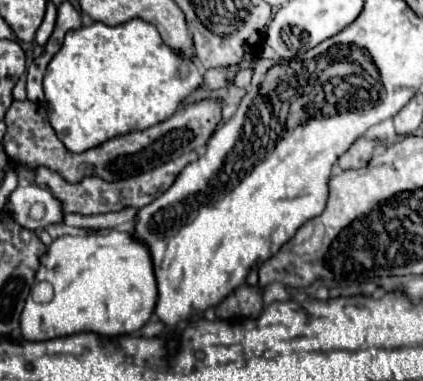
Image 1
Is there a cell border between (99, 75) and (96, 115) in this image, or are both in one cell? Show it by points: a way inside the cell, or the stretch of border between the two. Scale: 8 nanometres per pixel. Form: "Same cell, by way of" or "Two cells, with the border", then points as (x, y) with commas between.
Same cell, by way of (98, 95)

